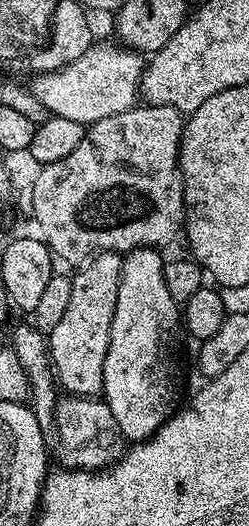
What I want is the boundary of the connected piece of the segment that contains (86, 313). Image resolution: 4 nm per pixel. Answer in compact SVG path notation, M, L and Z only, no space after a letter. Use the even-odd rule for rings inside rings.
M99 252L79 270L71 276L73 291L69 307L61 322L57 322L49 333L49 347L58 387L72 396L95 398L103 391L103 367L109 350L119 283L123 277L123 256L117 252Z

